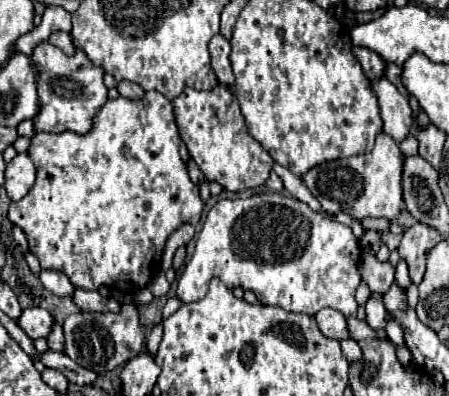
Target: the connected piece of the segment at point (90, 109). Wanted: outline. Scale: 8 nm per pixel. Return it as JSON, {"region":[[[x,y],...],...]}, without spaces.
{"region":[[[42,41],[40,45],[34,47],[32,65],[38,71],[36,89],[40,101],[40,111],[32,119],[34,129],[44,133],[62,133],[62,131],[74,131],[76,135],[88,133],[92,117],[108,101],[108,89],[102,81],[104,71],[92,65],[82,49],[76,49],[72,55],[66,55],[50,41]]]}

